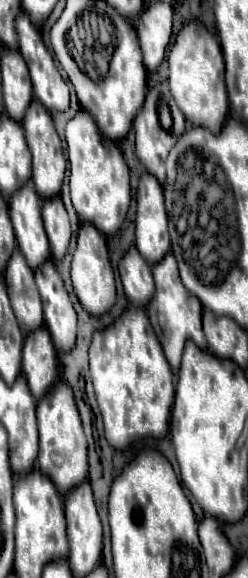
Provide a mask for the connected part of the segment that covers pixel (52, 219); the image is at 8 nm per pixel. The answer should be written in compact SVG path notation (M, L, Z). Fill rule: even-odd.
M52 197L50 201L42 203L42 219L50 241L52 259L58 263L62 261L70 245L70 221L60 197Z

